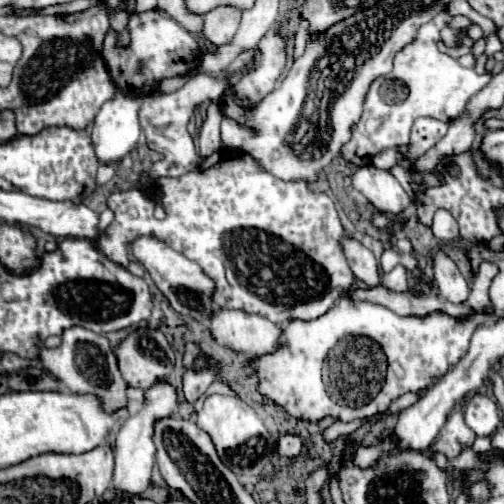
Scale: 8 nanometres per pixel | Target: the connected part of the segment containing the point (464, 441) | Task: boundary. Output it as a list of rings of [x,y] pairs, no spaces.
[[[454,410],[444,428],[440,430],[440,436],[438,440],[428,448],[430,454],[436,454],[436,452],[442,452],[446,458],[456,458],[462,450],[466,448],[472,448],[476,440],[476,434],[472,434],[472,430],[468,430],[466,422],[464,422],[464,414],[462,410]]]

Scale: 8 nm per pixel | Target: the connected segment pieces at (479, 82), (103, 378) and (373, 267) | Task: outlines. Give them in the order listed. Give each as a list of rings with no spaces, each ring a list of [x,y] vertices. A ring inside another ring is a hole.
[[[446,8],[440,10],[440,14],[436,14],[428,24],[420,26],[416,38],[396,54],[394,70],[372,82],[364,102],[362,118],[352,130],[352,140],[344,146],[342,156],[348,162],[364,166],[370,164],[372,156],[384,148],[404,148],[416,118],[428,116],[450,122],[464,110],[466,102],[490,82],[490,72],[478,74],[474,68],[464,68],[456,64],[456,58],[438,50],[438,32],[450,20],[450,12]],[[354,154],[358,158],[354,158]]]
[[[72,326],[62,332],[62,344],[56,348],[46,348],[40,344],[38,360],[42,366],[54,374],[72,394],[92,394],[102,402],[102,408],[106,412],[116,412],[120,408],[128,408],[128,396],[126,396],[126,382],[120,376],[118,358],[114,354],[114,348],[110,346],[110,340],[102,334],[96,334],[92,330],[86,330],[82,326]]]
[[[352,238],[352,240],[344,240],[344,254],[358,280],[362,280],[368,288],[382,286],[380,264],[368,248],[364,248],[358,240]]]

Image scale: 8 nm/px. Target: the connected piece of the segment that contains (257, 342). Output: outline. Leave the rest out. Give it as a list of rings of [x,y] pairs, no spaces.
[[[219,306],[212,316],[212,336],[236,352],[260,358],[278,350],[282,328],[264,316]]]

